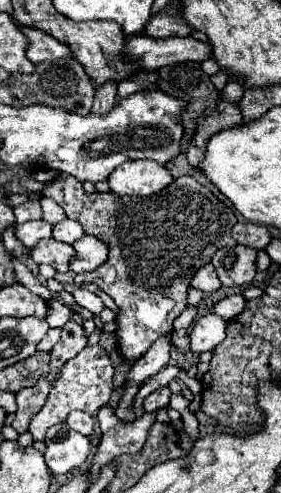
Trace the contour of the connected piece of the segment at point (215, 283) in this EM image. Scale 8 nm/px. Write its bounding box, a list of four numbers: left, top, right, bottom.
[191,263,221,293]

